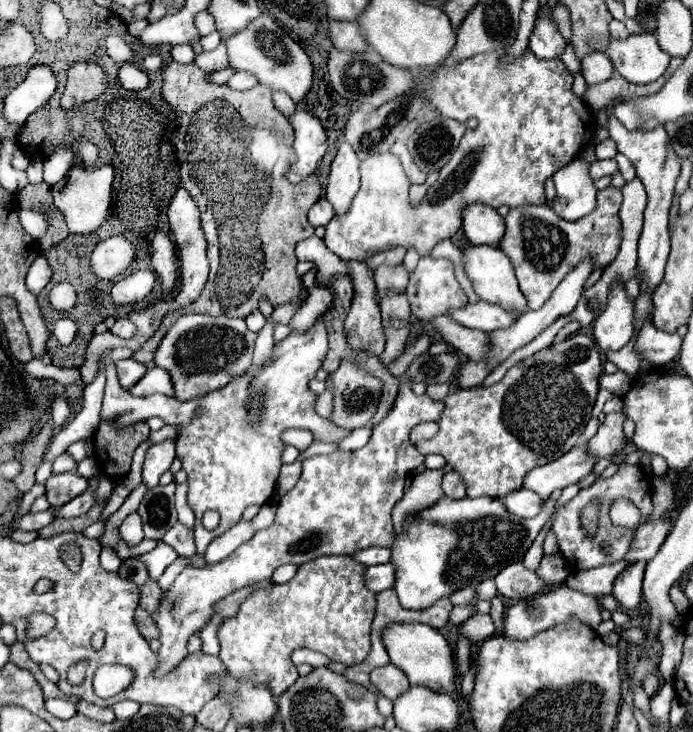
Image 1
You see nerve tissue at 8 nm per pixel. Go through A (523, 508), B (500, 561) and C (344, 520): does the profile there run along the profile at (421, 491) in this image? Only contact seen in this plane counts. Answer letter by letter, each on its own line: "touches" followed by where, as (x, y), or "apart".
A: apart
B: touches (418, 512)
C: touches (400, 496)

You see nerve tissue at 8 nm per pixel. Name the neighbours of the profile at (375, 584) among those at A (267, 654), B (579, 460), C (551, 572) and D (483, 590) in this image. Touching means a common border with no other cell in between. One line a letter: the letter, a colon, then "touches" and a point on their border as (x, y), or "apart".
A: touches (365, 583)
B: apart
C: apart
D: apart

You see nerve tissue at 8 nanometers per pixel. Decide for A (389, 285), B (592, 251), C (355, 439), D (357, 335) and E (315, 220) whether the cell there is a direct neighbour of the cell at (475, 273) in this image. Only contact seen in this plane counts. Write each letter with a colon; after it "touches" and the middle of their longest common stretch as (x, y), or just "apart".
A: apart
B: touches (515, 275)
C: apart
D: apart
E: apart

